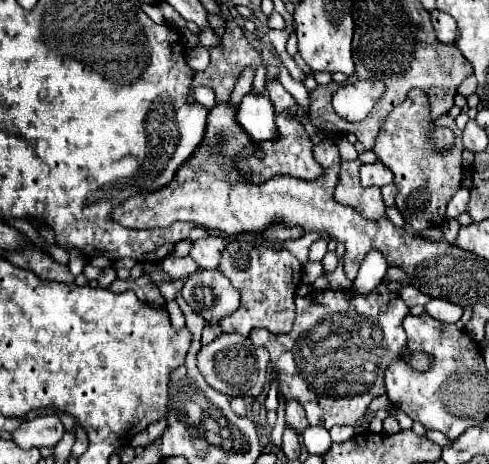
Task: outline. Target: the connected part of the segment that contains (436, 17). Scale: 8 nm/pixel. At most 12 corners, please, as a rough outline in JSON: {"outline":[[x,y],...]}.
{"outline":[[431,11],[441,43],[453,43],[457,23],[451,15]]}

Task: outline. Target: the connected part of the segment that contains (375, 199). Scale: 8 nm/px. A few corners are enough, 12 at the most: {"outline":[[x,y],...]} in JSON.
{"outline":[[343,161],[335,201],[383,219],[379,187],[361,187],[361,161]]}

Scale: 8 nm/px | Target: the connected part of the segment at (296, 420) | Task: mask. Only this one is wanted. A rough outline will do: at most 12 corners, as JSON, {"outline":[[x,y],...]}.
{"outline":[[287,401],[285,421],[297,433],[307,429],[305,411],[297,401]]}

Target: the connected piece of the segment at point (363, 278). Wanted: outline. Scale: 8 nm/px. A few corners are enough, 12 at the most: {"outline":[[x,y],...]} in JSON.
{"outline":[[375,249],[359,267],[353,289],[369,293],[381,283],[387,261]]}

